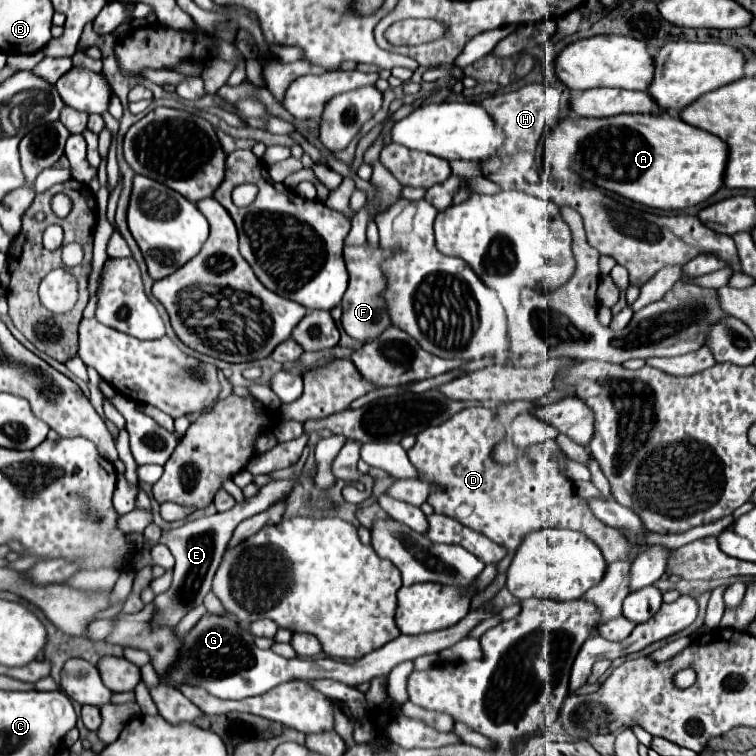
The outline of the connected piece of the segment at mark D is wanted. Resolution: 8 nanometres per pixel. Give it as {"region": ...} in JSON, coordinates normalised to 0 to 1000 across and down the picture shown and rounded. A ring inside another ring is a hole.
{"region":[[[669,528],[669,530],[619,530],[616,533],[624,533],[624,536],[616,538],[619,541],[611,541],[614,544],[603,546],[598,554],[587,557],[585,562],[566,565],[558,573],[553,573],[550,589],[540,597],[542,612],[556,626],[556,634],[574,642],[574,649],[566,657],[566,665],[574,671],[574,679],[585,679],[585,681],[593,681],[593,684],[608,689],[611,694],[643,708],[648,716],[669,724],[672,729],[680,729],[696,705],[720,700],[720,697],[735,697],[735,700],[757,700],[757,702],[767,702],[767,705],[778,708],[778,713],[794,724],[794,729],[799,731],[799,739],[804,745],[825,739],[831,734],[831,718],[823,710],[823,705],[799,694],[783,679],[783,673],[778,673],[778,663],[762,652],[759,636],[743,626],[743,610],[751,604],[741,597],[735,583],[709,586],[701,591],[688,591],[680,586],[683,593],[690,593],[685,610],[680,610],[680,612],[664,615],[651,607],[651,597],[661,583],[667,583],[669,570],[677,579],[675,562],[664,561],[659,554],[659,544],[680,530]],[[643,533],[659,533],[659,538],[648,541],[648,538],[643,538]]]}

